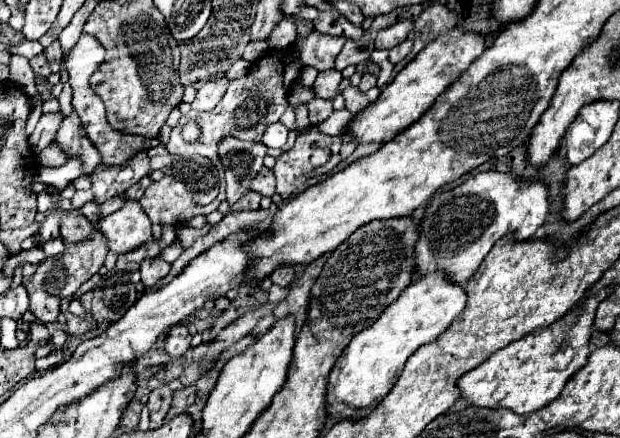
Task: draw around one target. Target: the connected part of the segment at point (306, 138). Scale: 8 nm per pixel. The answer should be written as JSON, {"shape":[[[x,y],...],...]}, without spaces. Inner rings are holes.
{"shape":[[[316,128],[298,134],[294,146],[276,158],[276,166],[274,166],[276,192],[282,198],[288,198],[306,180],[330,172],[340,162],[340,144],[342,144],[340,136],[328,136]],[[316,148],[330,148],[332,150],[330,162],[326,162],[320,168],[310,166],[310,156]]]}

